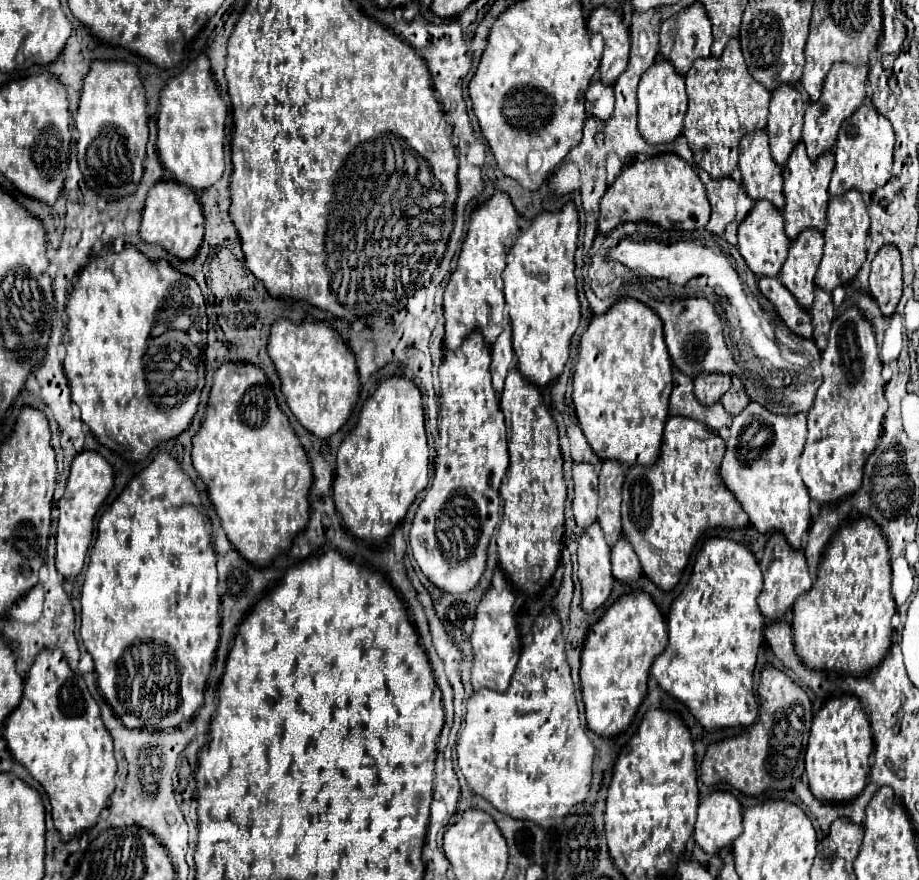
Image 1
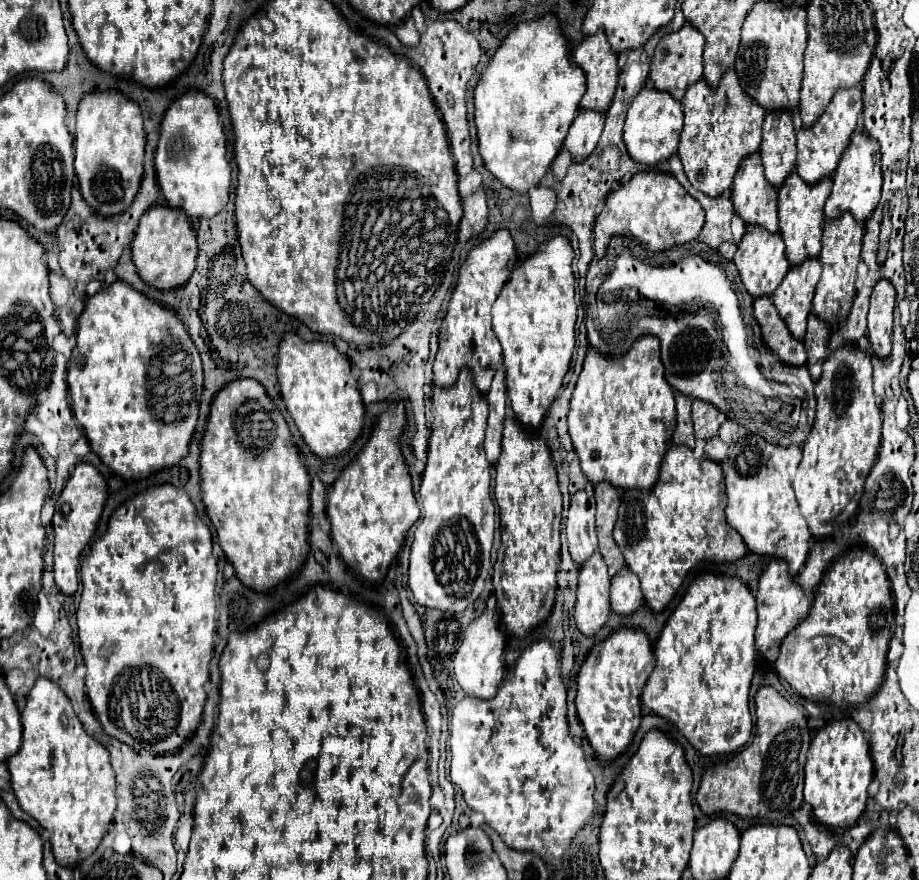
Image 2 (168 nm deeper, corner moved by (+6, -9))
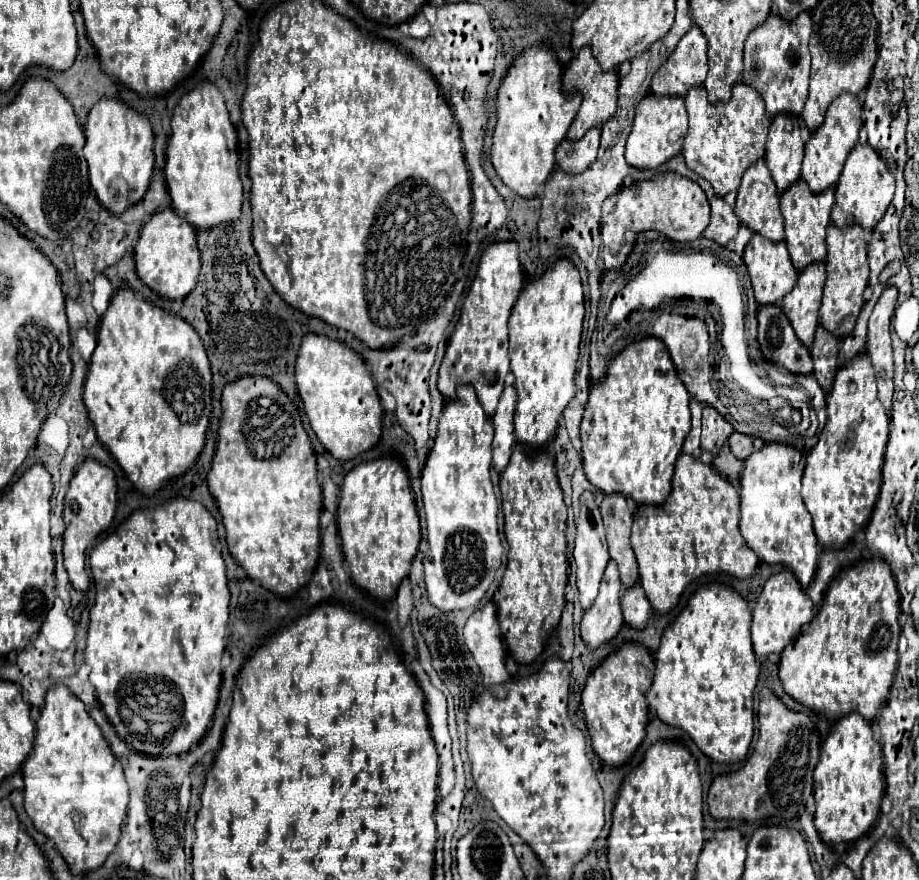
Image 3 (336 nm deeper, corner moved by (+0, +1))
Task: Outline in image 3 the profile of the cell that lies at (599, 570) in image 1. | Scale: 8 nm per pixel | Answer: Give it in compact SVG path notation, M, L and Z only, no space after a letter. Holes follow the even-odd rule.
M609 561L601 579L601 587L595 603L581 617L581 637L589 649L597 649L601 643L613 639L623 625L619 609L621 579L615 561Z

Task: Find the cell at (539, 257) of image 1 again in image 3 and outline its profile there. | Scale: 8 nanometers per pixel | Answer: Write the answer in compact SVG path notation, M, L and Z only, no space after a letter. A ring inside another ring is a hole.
M559 259L541 277L531 277L521 289L511 315L509 315L509 357L511 371L515 375L515 389L519 393L517 409L515 409L515 435L521 445L531 449L541 447L549 441L549 437L557 429L557 421L567 407L567 403L575 395L575 365L579 357L581 329L583 329L583 285L579 277L579 269L569 259Z

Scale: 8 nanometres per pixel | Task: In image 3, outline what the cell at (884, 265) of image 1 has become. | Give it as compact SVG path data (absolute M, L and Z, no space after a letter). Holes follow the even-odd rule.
M887 287L869 319L869 333L867 333L867 353L873 359L879 399L885 409L891 409L891 395L893 395L893 347L891 347L891 317L897 305L897 289Z

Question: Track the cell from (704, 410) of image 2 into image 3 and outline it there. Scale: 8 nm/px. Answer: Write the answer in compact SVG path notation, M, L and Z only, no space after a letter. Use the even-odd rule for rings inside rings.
M703 405L701 449L705 449L711 455L715 455L719 451L719 447L725 445L725 441L729 439L731 433L733 433L731 423L719 411L711 409L711 405Z

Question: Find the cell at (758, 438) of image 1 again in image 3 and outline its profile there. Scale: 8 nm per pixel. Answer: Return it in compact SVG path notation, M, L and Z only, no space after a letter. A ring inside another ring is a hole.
M765 443L743 461L739 529L749 547L765 563L787 565L803 587L809 585L817 569L819 541L813 533L811 515L803 503L805 455L783 443Z

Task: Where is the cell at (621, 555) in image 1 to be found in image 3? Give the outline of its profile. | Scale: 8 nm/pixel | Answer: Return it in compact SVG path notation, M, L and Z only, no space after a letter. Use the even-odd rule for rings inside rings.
M637 583L633 587L623 589L621 595L621 609L623 609L623 619L627 625L643 629L647 623L647 617L651 613L651 605L645 597L643 587Z

